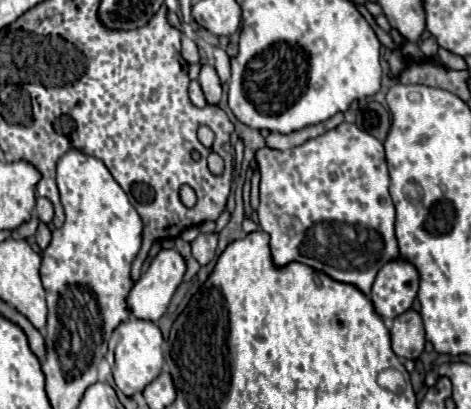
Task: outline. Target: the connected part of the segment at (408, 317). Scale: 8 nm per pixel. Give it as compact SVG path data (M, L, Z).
M410 308L404 314L396 316L390 334L392 334L392 348L398 356L414 360L422 354L422 350L424 350L424 324L422 324L420 312Z

